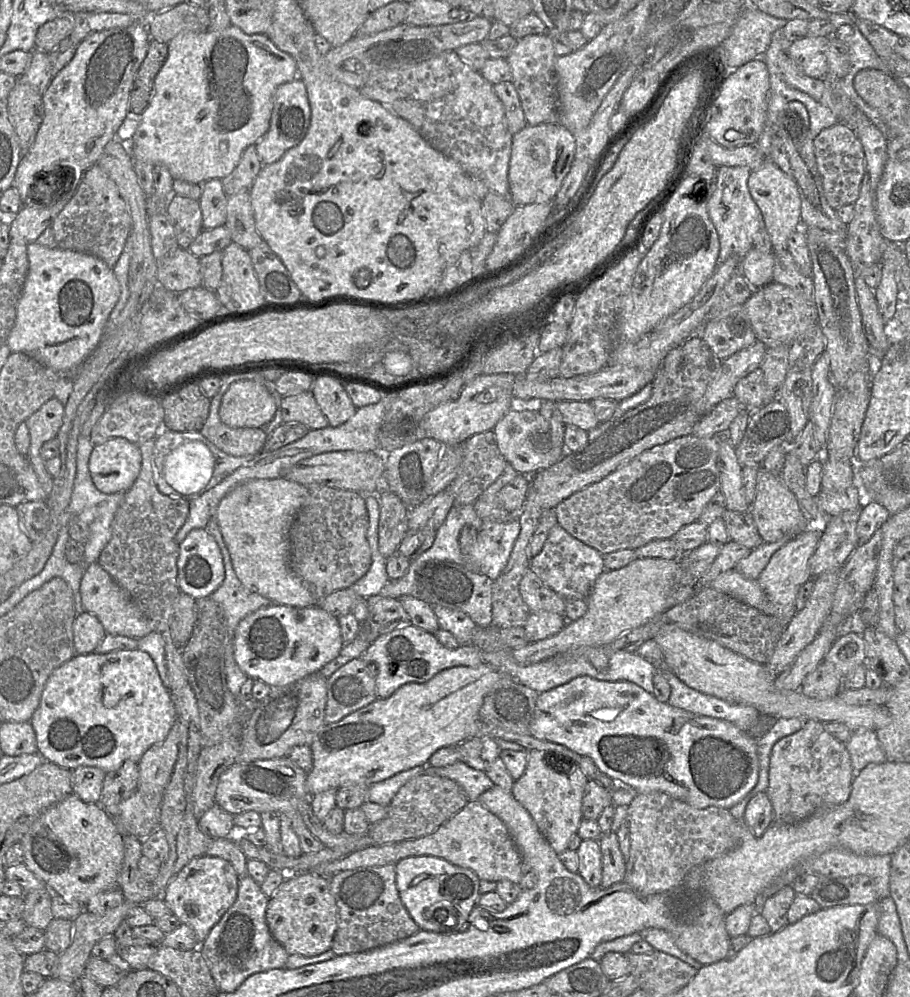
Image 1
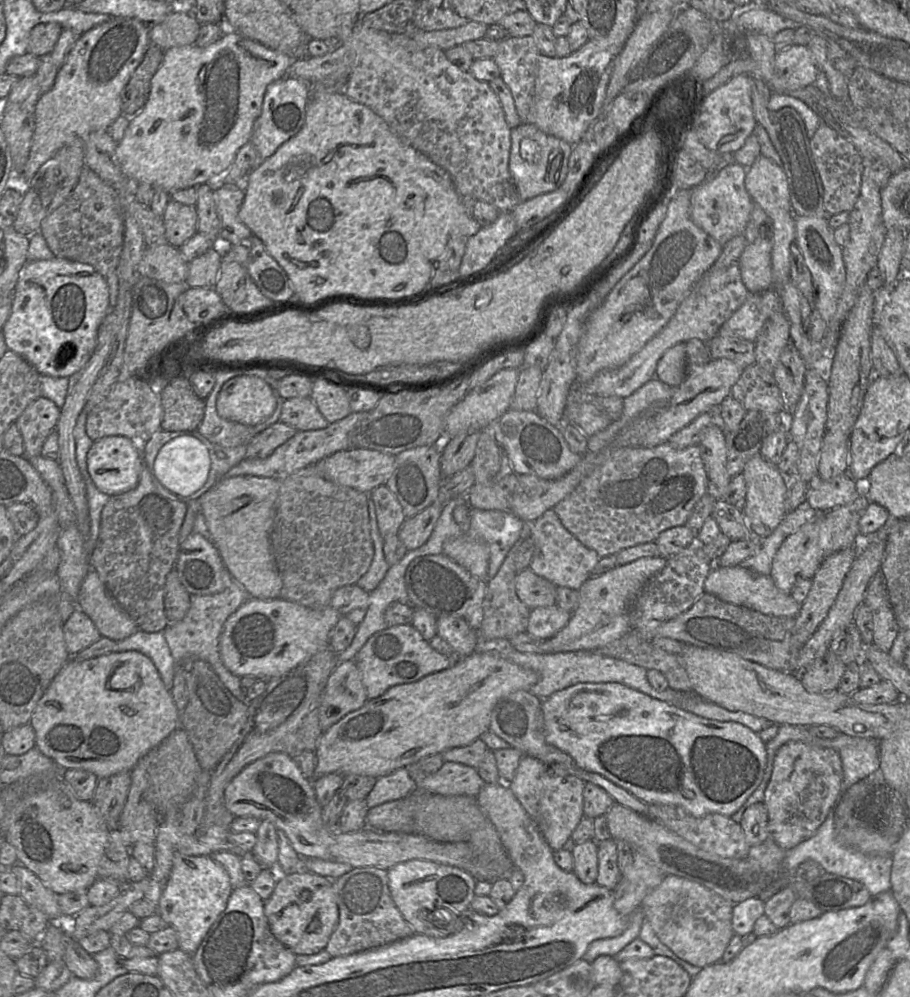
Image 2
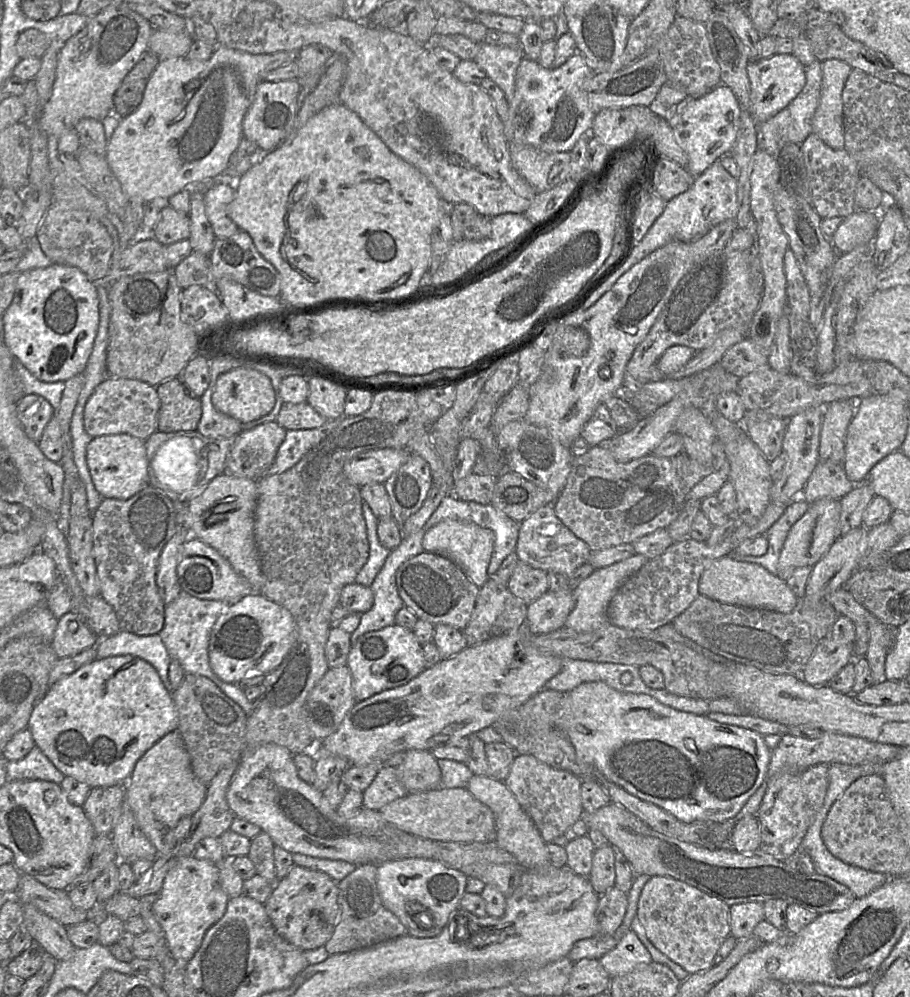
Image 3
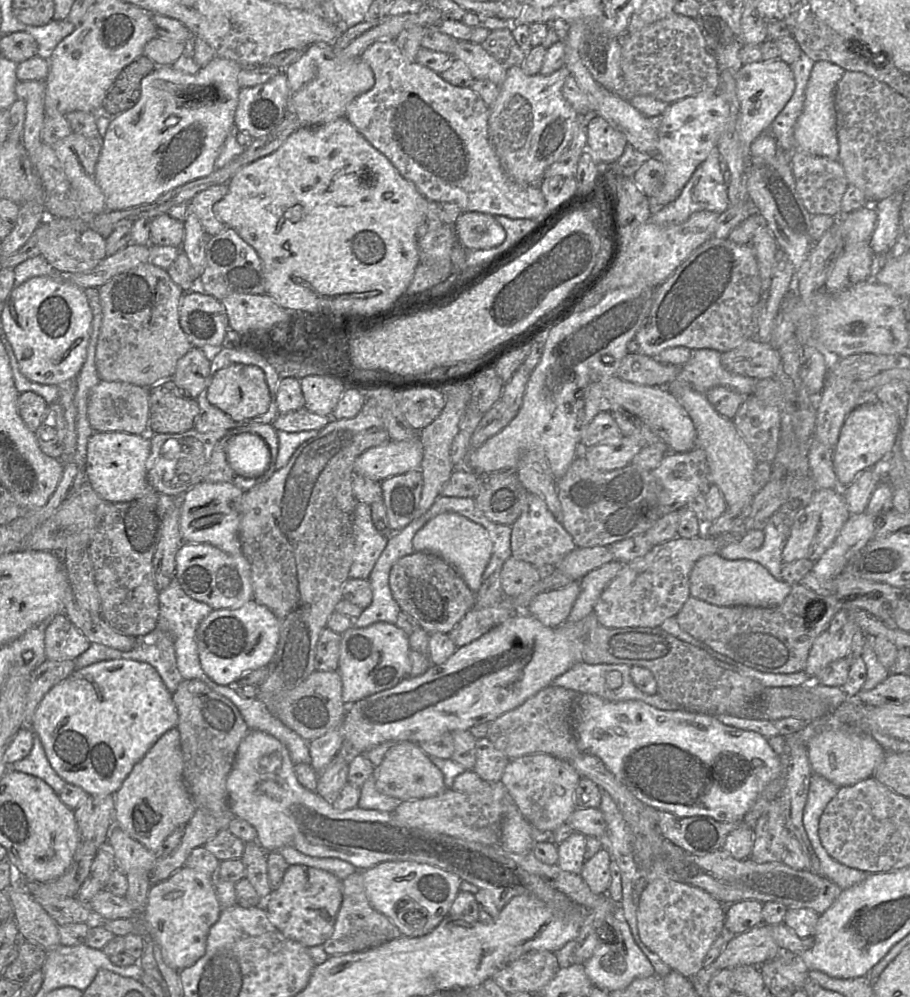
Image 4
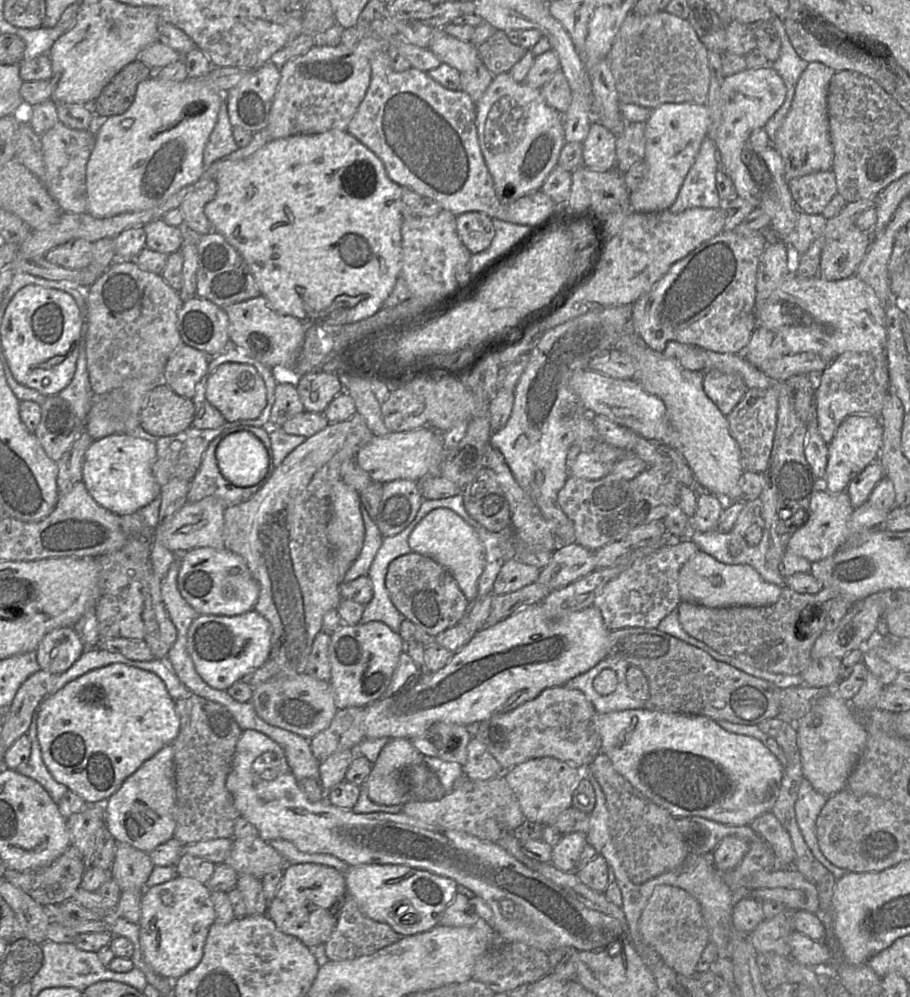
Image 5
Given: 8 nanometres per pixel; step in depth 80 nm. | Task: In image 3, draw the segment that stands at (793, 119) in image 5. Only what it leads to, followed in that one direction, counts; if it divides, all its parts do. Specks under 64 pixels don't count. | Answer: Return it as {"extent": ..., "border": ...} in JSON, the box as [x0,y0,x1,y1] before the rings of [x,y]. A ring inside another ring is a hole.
{"extent":[812,61,852,150],"border":[[[844,61],[821,62],[822,86],[818,107],[812,120],[814,132],[834,150],[844,148],[842,90],[852,68]]]}

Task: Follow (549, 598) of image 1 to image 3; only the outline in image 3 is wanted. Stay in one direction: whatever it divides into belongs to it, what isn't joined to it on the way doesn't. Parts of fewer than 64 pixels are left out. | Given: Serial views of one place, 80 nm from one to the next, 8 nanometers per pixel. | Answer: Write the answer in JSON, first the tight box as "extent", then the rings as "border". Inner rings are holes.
{"extent":[507,562,549,605],"border":[[[519,562],[507,582],[507,588],[528,605],[549,591],[547,572]]]}

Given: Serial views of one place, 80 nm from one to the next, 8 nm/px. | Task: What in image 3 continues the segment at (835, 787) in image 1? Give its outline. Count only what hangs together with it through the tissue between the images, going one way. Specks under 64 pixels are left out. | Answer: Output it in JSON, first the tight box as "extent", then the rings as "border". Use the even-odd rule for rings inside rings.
{"extent":[757,764,829,860],"border":[[[817,764],[796,773],[779,773],[771,778],[757,813],[761,844],[759,851],[787,860],[800,845],[823,805],[828,788],[829,765]]]}

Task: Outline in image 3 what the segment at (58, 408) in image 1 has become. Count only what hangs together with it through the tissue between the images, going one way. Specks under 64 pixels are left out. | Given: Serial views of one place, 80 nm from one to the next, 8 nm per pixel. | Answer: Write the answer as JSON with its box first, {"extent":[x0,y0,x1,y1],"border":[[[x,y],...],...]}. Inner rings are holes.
{"extent":[16,394,56,442],"border":[[[26,394],[18,400],[16,413],[25,434],[38,442],[56,410],[42,396]]]}

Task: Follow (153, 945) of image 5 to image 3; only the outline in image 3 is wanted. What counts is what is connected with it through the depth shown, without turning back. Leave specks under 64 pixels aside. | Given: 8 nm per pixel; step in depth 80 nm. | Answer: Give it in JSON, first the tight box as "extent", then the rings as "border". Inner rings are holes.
{"extent":[154,856,229,963],"border":[[[194,856],[179,857],[165,876],[158,898],[154,903],[154,913],[162,928],[166,946],[171,956],[183,963],[187,963],[198,951],[206,931],[215,924],[225,913],[229,896],[220,884],[218,865],[206,859]]]}

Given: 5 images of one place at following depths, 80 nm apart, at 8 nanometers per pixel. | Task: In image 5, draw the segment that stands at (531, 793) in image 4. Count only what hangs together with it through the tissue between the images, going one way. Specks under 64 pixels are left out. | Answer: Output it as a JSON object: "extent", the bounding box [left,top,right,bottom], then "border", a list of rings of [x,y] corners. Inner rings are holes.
{"extent":[502,757,582,825],"border":[[[540,757],[522,762],[505,771],[502,776],[517,797],[525,819],[549,825],[561,812],[572,807],[572,792],[582,776],[582,769],[552,757]]]}

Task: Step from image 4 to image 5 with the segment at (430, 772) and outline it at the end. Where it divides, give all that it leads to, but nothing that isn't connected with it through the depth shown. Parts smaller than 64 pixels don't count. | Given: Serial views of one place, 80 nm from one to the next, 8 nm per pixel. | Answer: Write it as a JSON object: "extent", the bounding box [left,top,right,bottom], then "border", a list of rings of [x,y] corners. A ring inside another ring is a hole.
{"extent":[360,738,424,805],"border":[[[390,738],[382,748],[371,771],[360,787],[365,787],[368,797],[380,805],[404,805],[415,801],[403,783],[401,773],[411,765],[424,764],[422,755],[406,738]]]}

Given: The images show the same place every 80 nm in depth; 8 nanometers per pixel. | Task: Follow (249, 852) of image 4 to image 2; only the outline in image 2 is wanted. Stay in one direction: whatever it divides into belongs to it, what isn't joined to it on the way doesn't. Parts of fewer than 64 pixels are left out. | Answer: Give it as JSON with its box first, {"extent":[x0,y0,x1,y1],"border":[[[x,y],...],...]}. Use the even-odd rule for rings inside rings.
{"extent":[252,820,278,873],"border":[[[268,820],[260,822],[256,833],[257,841],[252,849],[253,857],[264,867],[278,873],[278,835],[277,828]]]}

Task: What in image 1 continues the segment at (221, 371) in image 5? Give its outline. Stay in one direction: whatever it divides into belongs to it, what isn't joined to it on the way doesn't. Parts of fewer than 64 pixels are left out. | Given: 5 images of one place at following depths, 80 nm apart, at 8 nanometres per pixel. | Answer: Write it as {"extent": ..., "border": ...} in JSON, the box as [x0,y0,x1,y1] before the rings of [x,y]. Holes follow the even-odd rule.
{"extent":[219,380,275,428],"border":[[[240,380],[223,395],[219,416],[232,428],[260,428],[272,420],[275,411],[275,401],[261,383]]]}

